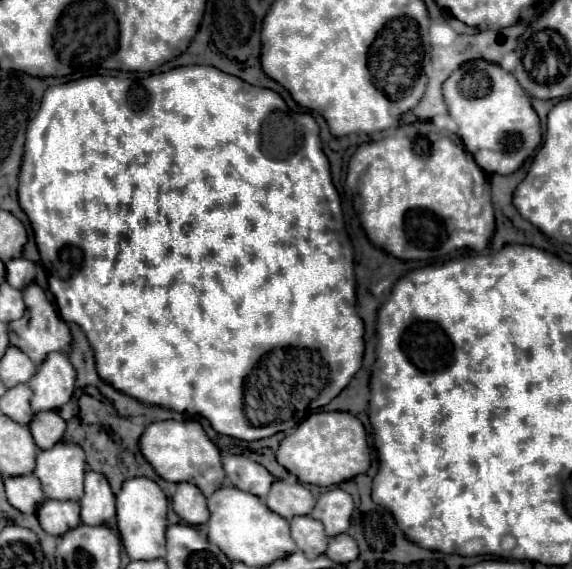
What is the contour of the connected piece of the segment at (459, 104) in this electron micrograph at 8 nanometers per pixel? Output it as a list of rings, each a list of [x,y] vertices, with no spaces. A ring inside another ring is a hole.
[[[482,59],[464,63],[444,81],[444,99],[446,99],[452,119],[458,125],[458,135],[460,135],[466,151],[472,153],[472,157],[476,159],[480,169],[486,173],[498,173],[498,175],[514,173],[540,145],[540,139],[542,139],[540,119],[530,105],[530,97],[524,93],[524,89],[516,81],[516,77],[512,73],[504,71],[496,63],[488,63]]]

